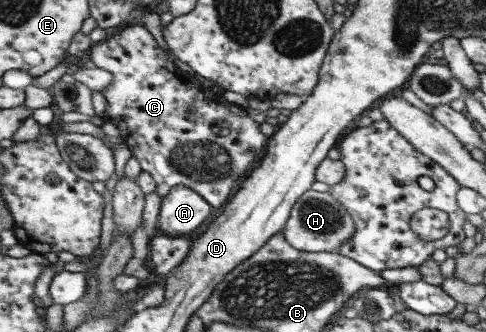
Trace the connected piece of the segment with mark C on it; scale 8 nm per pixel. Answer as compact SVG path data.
M133 24L131 27L128 27L127 30L123 30L123 34L117 34L117 36L113 36L108 40L104 39L102 42L96 43L94 47L90 49L90 52L90 60L97 68L104 68L114 74L114 81L101 92L107 102L104 118L116 124L122 130L122 140L128 145L131 154L137 158L142 170L154 176L156 180L156 191L162 198L165 198L171 192L171 189L183 185L191 187L195 192L203 195L203 198L206 198L207 202L209 202L211 206L214 206L216 211L225 208L226 204L229 203L229 198L231 198L231 192L233 192L233 190L237 192L241 188L243 182L250 177L250 174L253 173L255 168L259 168L259 164L263 162L263 158L266 156L269 137L261 132L259 122L250 117L248 113L249 109L241 108L241 106L237 106L237 104L227 102L222 94L217 94L215 91L205 88L196 78L190 77L182 72L168 57L165 50L159 47L159 44L157 44L155 38L153 38L153 34L151 34L143 24Z

